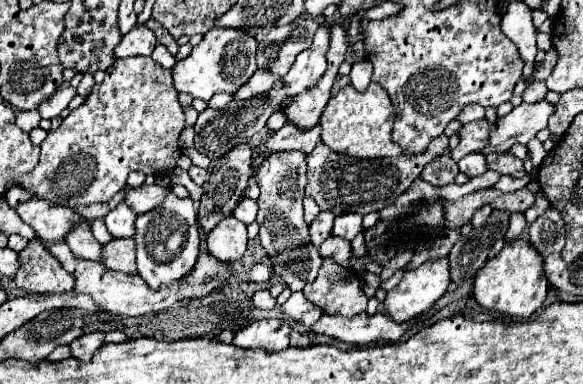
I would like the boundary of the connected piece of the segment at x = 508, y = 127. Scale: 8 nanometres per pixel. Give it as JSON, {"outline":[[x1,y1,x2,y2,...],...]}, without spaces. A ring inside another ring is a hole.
{"outline":[[521,103,501,121,497,121,495,131,489,139,489,145,483,153,505,153,515,143,527,145,541,129,547,127,547,119,555,113,555,105,547,103]]}

